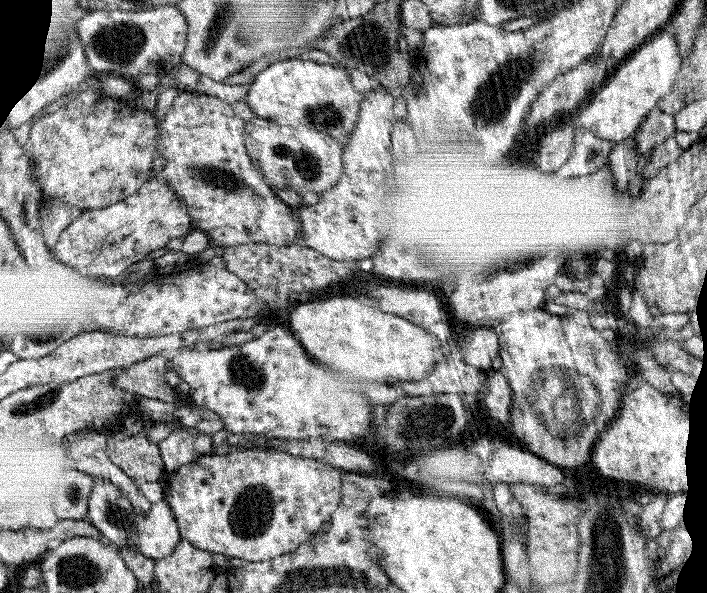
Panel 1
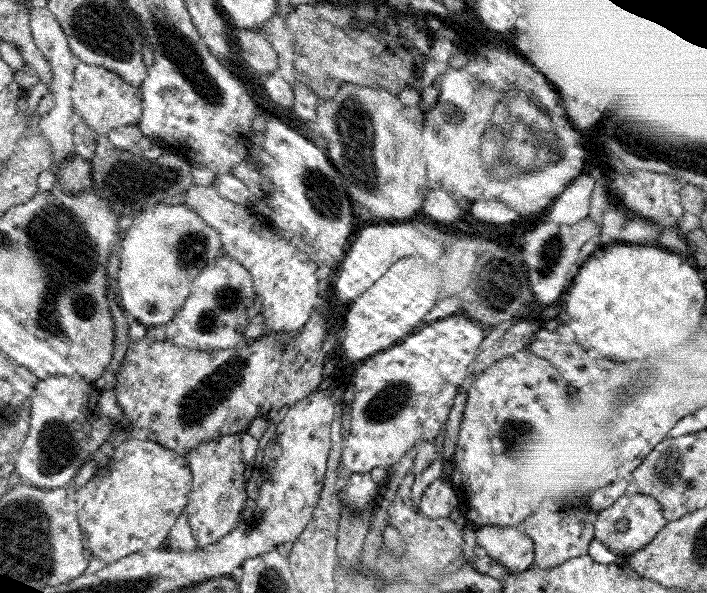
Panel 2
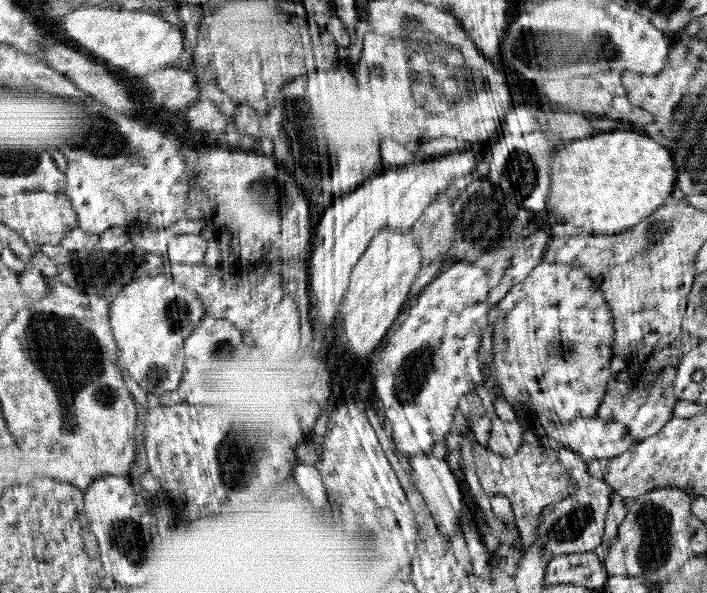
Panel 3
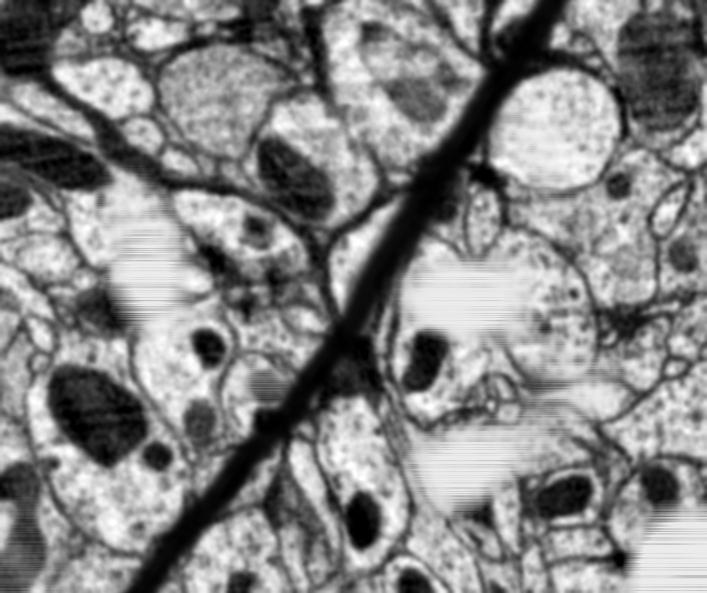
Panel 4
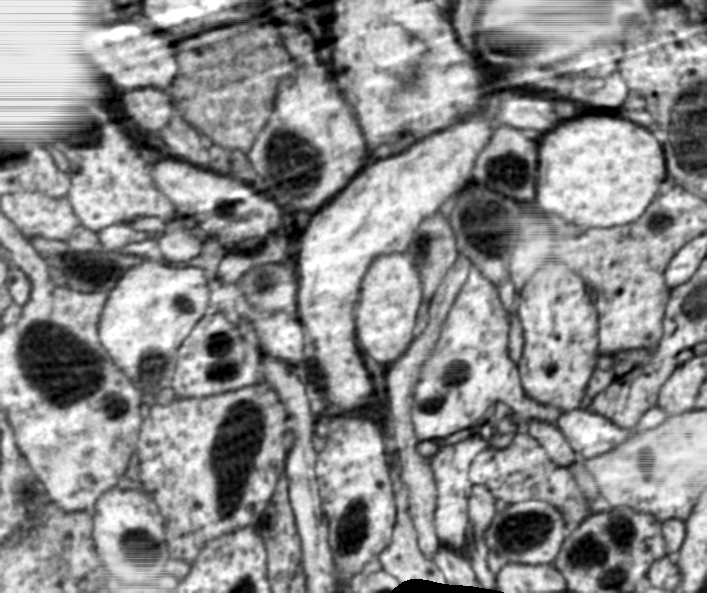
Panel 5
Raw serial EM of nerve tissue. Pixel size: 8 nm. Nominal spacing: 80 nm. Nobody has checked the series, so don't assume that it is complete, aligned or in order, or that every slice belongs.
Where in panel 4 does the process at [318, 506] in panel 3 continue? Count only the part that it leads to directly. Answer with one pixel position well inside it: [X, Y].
[302, 462]

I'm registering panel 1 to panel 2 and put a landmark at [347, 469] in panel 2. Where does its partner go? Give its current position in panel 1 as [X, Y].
[180, 351]

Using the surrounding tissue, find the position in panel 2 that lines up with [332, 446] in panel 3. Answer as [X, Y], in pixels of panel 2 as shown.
[283, 424]

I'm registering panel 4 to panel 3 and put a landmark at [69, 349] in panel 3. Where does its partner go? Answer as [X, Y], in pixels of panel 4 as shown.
[105, 414]

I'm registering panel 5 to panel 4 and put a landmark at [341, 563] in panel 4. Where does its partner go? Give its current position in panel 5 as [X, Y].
[325, 576]

